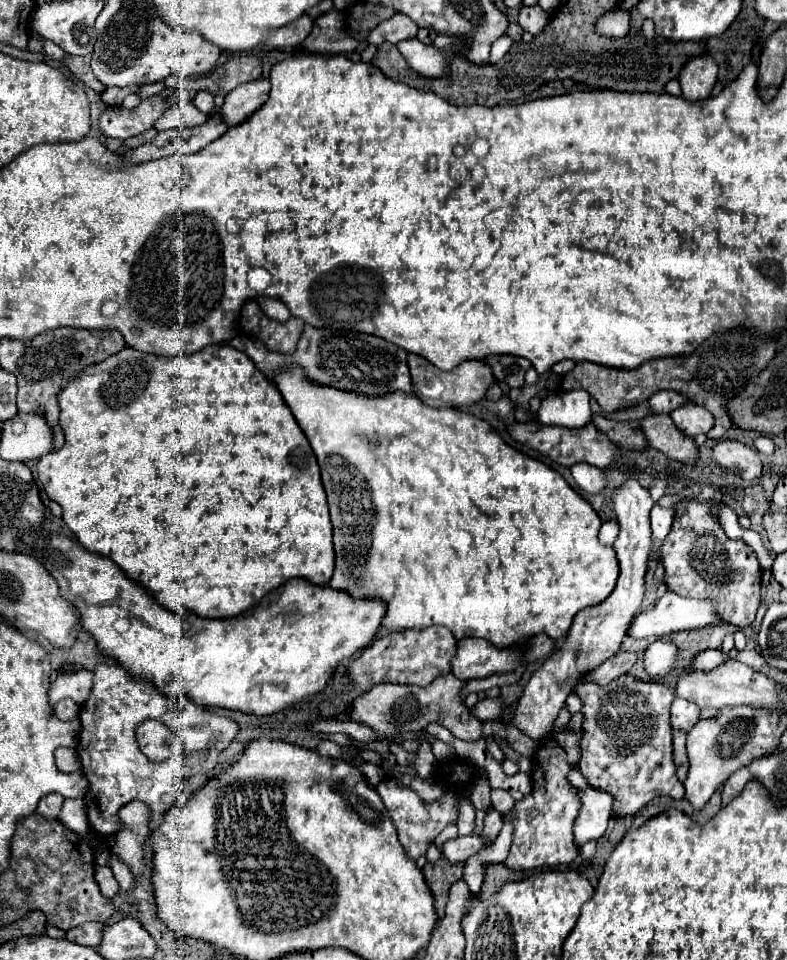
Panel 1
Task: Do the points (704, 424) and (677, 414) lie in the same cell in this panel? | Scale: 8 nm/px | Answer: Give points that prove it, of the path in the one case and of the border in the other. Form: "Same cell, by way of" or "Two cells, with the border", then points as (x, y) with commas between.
Same cell, by way of (692, 415)

